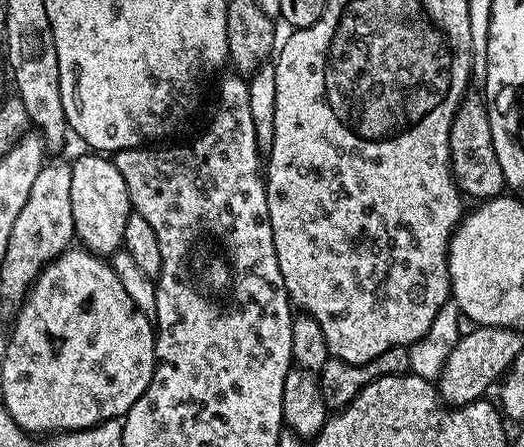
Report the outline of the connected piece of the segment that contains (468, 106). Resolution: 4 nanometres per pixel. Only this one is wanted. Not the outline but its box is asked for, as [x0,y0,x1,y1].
[449,92,505,200]

